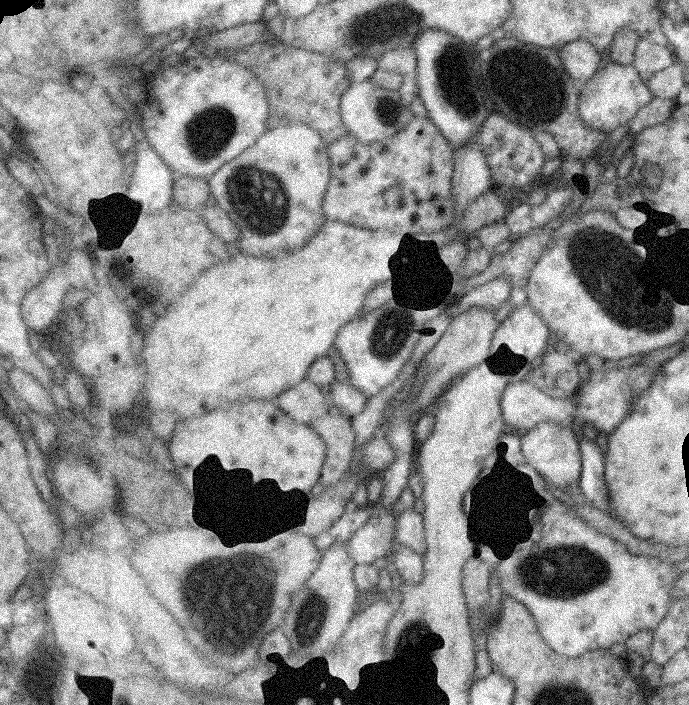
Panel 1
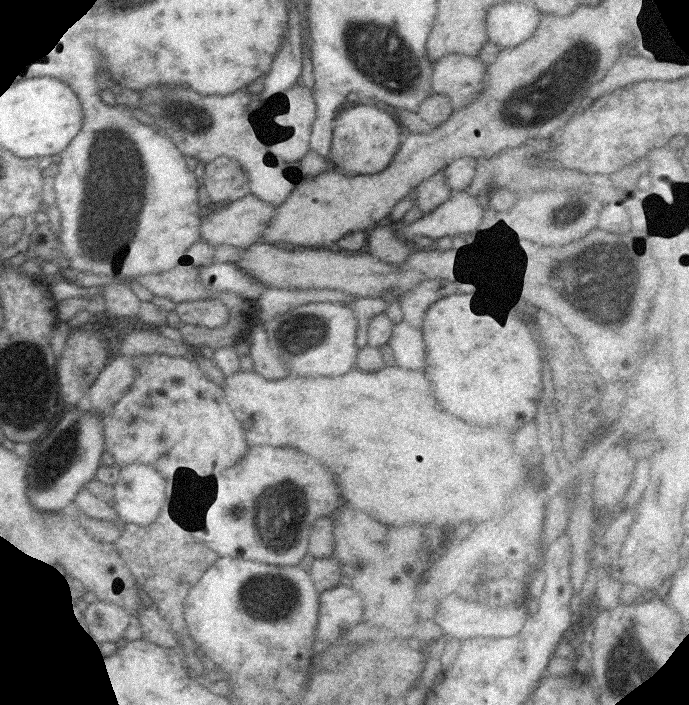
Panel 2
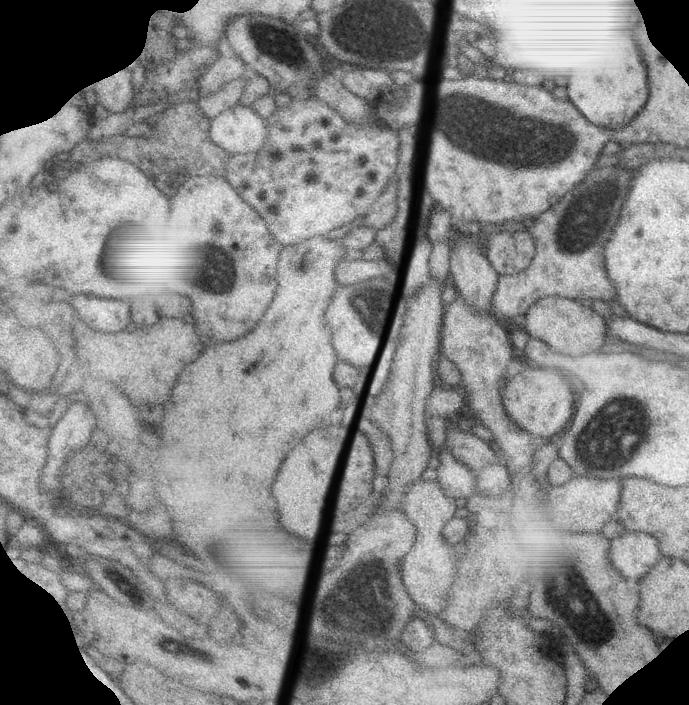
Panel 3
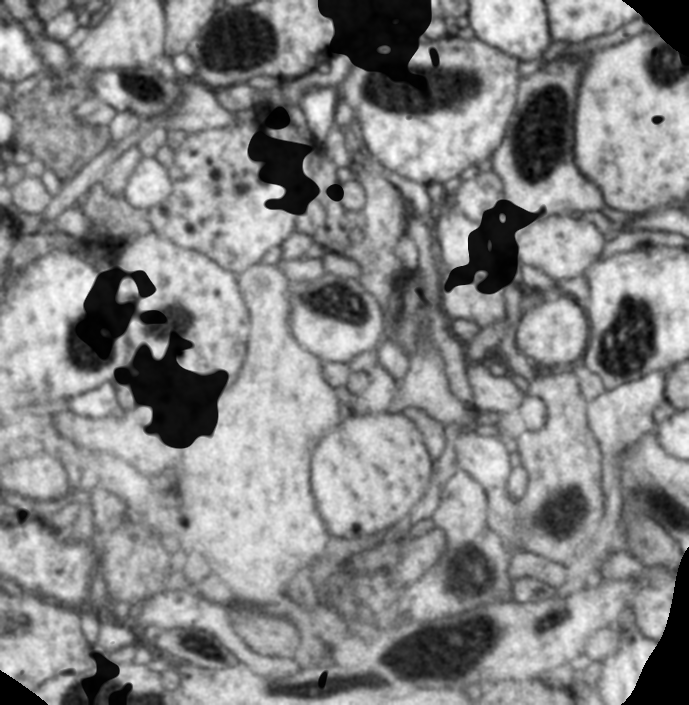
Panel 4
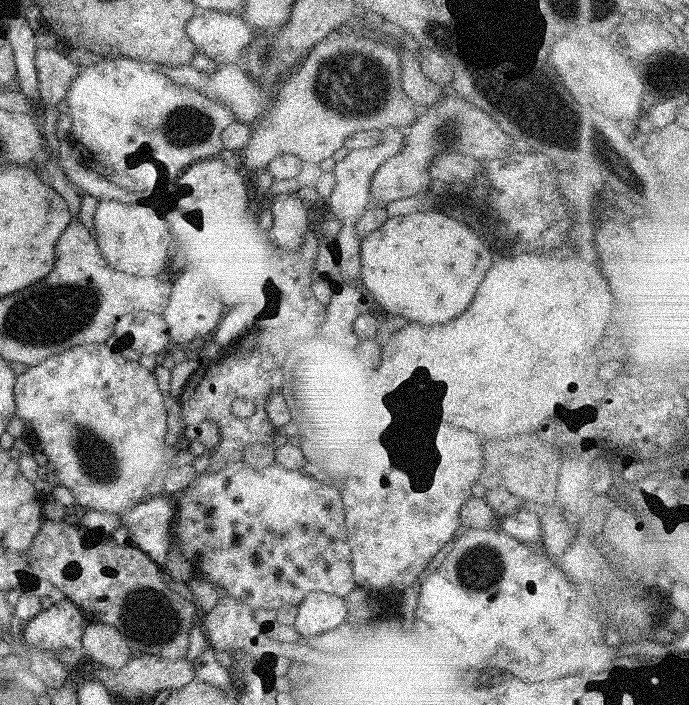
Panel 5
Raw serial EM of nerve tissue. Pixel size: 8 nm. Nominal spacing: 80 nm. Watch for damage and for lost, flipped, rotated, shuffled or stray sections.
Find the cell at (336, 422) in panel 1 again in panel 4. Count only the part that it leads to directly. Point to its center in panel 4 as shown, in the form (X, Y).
(434, 440)

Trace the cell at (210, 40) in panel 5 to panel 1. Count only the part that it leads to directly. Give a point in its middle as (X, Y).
(490, 698)

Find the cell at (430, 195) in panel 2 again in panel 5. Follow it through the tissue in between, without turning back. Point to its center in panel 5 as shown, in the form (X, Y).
(288, 233)

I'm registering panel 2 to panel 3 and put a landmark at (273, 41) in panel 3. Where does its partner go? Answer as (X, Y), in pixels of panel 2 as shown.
(43, 478)

